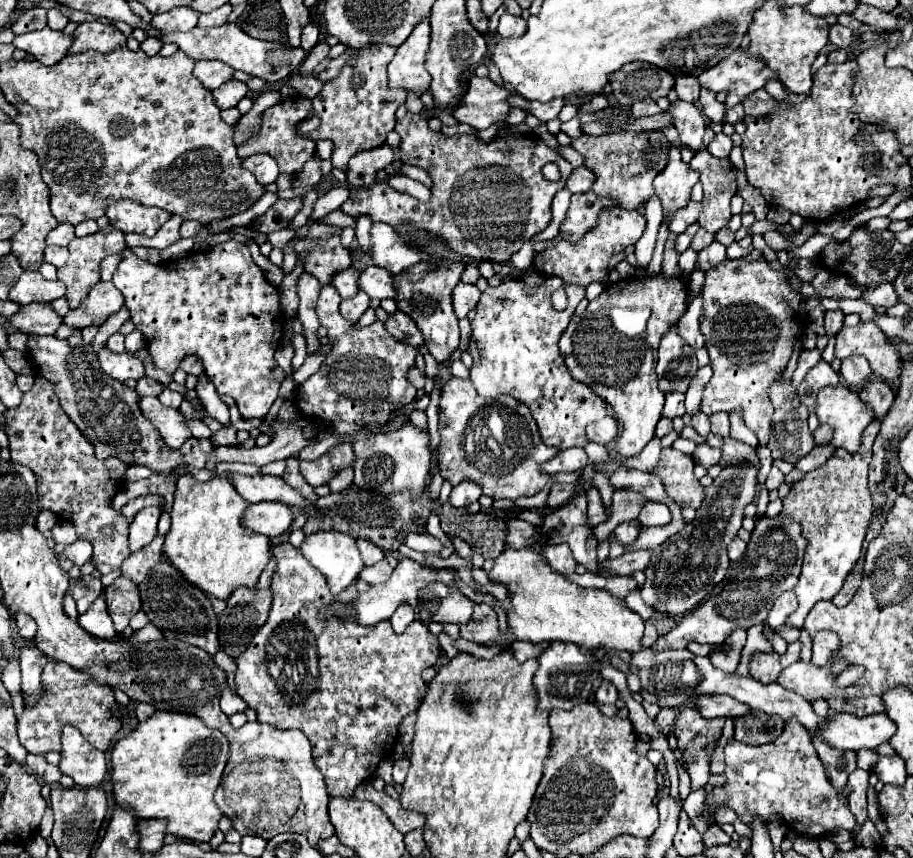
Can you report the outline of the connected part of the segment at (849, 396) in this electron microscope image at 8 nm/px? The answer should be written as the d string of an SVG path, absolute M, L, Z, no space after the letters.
M845 385L821 389L817 395L815 413L819 417L819 423L831 425L835 429L831 445L847 449L849 453L855 453L859 449L863 429L875 421L871 407L859 399L857 391Z

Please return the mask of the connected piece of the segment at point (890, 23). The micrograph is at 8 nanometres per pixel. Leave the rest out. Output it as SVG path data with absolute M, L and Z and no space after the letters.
M859 3L853 17L859 19L869 29L875 29L875 31L893 31L893 29L897 29L897 17L893 17L891 13L879 11L879 9L871 7L871 5Z

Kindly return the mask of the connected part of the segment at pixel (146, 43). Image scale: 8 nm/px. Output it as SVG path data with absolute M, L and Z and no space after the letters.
M145 35L145 39L141 41L141 49L143 49L147 55L159 53L159 49L161 49L163 45L165 45L163 41L155 41L155 37L149 37L149 35Z

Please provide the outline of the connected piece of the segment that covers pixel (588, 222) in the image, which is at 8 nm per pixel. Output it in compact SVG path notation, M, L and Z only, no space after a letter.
M585 191L585 193L575 193L571 197L571 205L565 213L565 219L559 227L559 235L551 241L541 241L533 245L535 253L541 253L543 249L549 249L551 245L555 245L555 241L571 241L577 243L579 239L583 239L583 235L587 231L591 231L597 225L597 217L603 209L609 207L617 207L615 201L611 201L611 197L599 197L593 191Z

